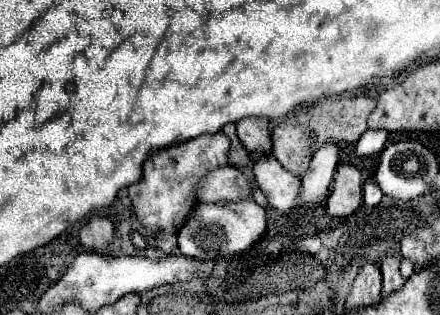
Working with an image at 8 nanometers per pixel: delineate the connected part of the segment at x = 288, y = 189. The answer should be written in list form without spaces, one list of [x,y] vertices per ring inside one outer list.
[[[271,154],[263,156],[261,160],[255,162],[253,174],[255,174],[255,180],[257,180],[261,192],[265,194],[269,206],[273,206],[281,214],[289,212],[295,206],[301,180],[297,176],[293,176],[291,172],[287,172],[277,162],[277,158],[273,158]]]

